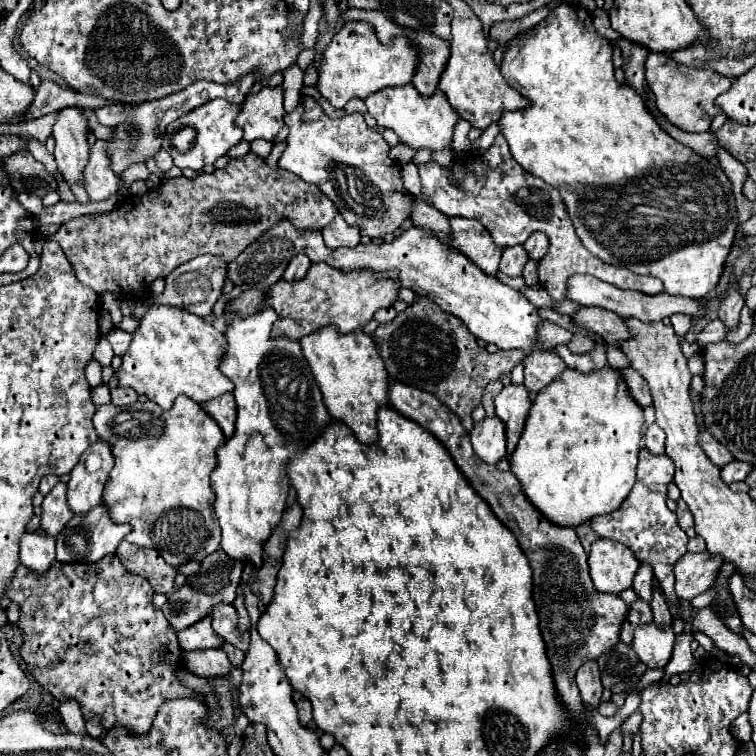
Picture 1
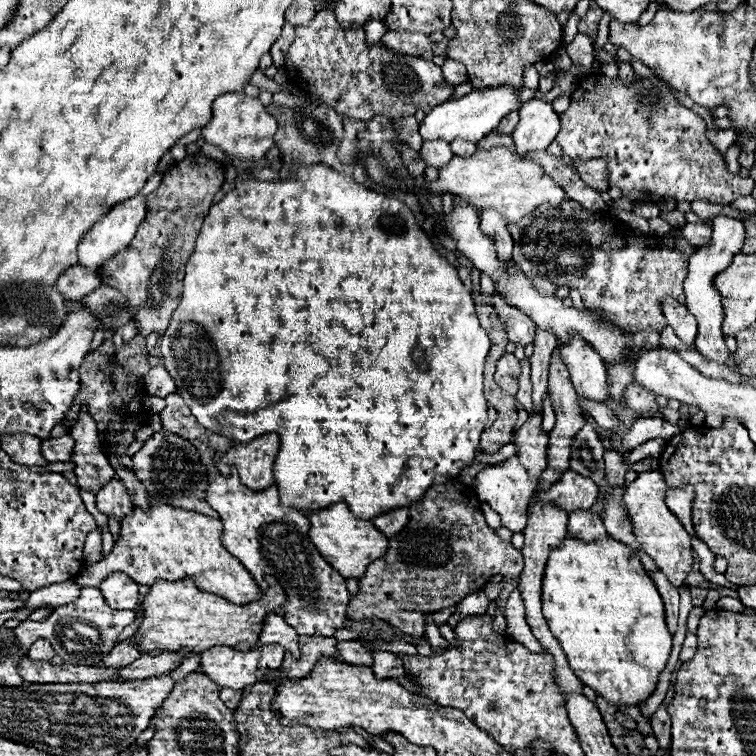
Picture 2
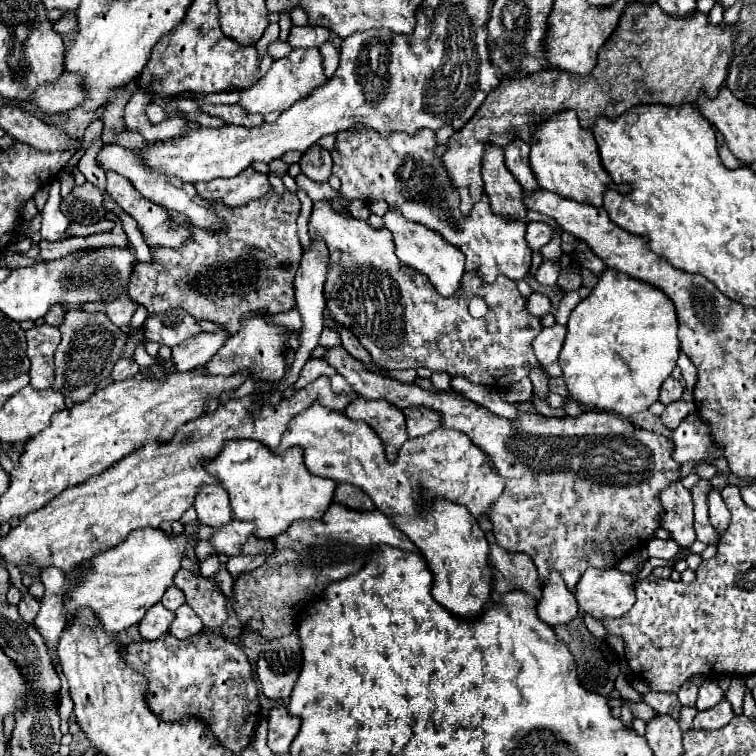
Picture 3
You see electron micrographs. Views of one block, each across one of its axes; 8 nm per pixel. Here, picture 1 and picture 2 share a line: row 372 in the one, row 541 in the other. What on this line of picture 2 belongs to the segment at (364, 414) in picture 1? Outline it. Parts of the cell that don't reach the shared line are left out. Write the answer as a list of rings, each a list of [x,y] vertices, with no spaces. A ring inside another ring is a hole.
[[[338,502],[320,512],[310,512],[306,516],[312,524],[312,528],[310,528],[312,542],[316,544],[316,548],[324,556],[324,560],[334,570],[338,570],[344,578],[362,578],[368,564],[386,556],[388,538],[384,534],[380,534],[370,520],[358,520],[344,502]]]

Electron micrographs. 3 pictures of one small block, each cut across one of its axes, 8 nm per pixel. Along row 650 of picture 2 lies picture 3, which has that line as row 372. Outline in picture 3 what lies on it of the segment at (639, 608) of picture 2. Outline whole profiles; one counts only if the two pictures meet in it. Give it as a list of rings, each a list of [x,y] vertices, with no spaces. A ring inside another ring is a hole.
[[[606,268],[606,272],[598,276],[596,288],[572,310],[566,328],[568,336],[558,360],[564,370],[566,388],[586,406],[610,410],[622,416],[644,412],[658,400],[660,386],[674,370],[680,354],[680,344],[676,338],[678,316],[672,300],[664,296],[664,292],[658,292],[656,286],[640,282],[632,276],[622,276],[622,272],[616,272],[614,268]]]

